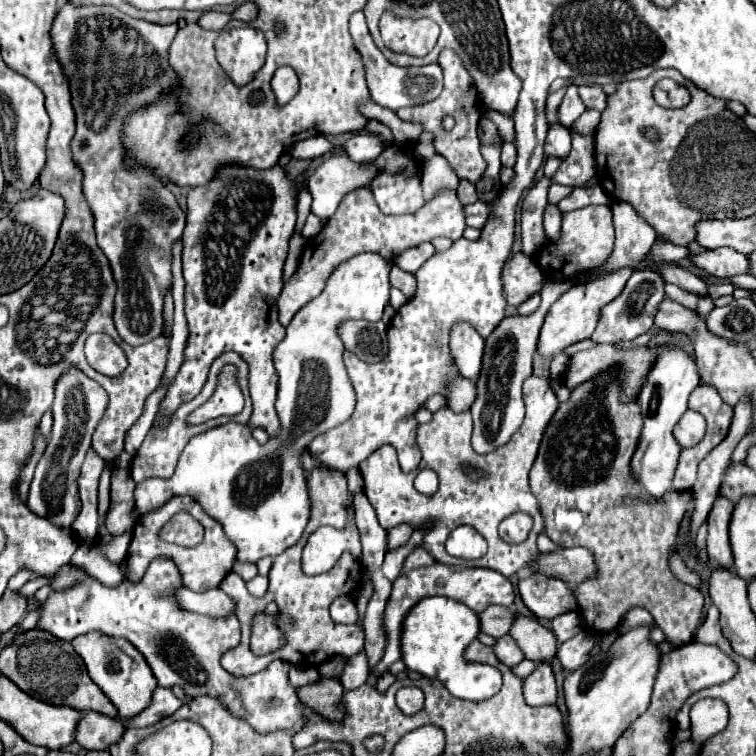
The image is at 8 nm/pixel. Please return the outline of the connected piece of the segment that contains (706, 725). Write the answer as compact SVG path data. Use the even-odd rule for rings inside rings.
M702 698L690 710L692 736L694 744L702 744L706 738L724 730L728 724L728 706L720 698Z

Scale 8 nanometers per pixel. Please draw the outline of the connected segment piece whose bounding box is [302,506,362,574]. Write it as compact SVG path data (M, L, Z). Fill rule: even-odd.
M348 506L348 524L344 530L321 526L311 534L302 552L302 570L306 574L322 574L336 564L344 550L350 550L356 560L362 560L360 534L354 524L354 510Z

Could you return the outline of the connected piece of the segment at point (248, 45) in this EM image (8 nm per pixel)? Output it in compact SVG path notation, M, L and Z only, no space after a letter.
M242 26L242 28L232 28L232 30L220 32L220 36L216 40L216 58L218 58L220 66L226 70L226 74L234 80L234 84L242 86L242 84L248 84L252 80L252 74L264 65L266 48L268 46L264 40L264 32L260 32L258 28L252 28L252 26Z

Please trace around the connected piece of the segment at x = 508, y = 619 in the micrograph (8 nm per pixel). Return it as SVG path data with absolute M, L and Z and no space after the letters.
M490 606L478 616L480 616L480 630L484 634L494 636L494 638L508 634L510 624L514 620L514 612L510 608L504 608L504 606Z

